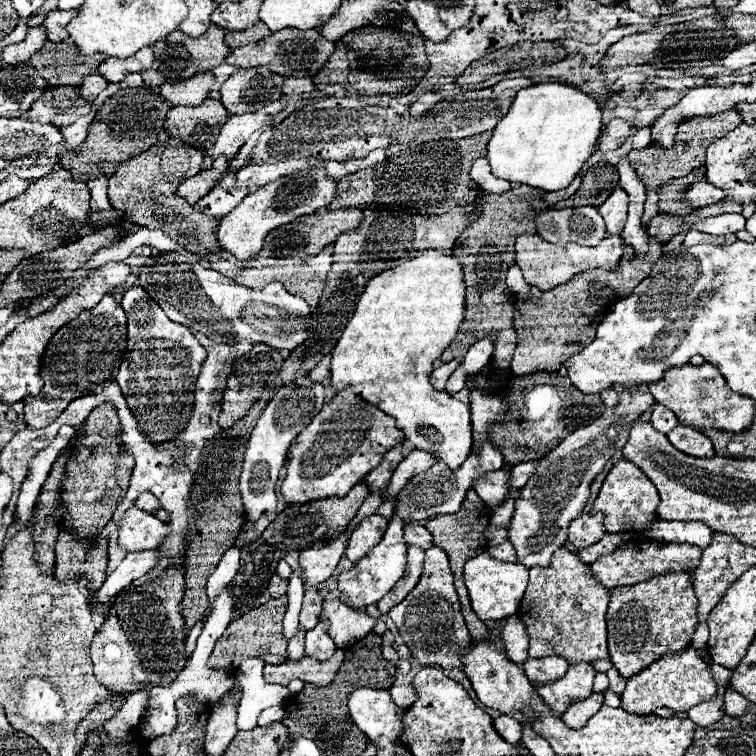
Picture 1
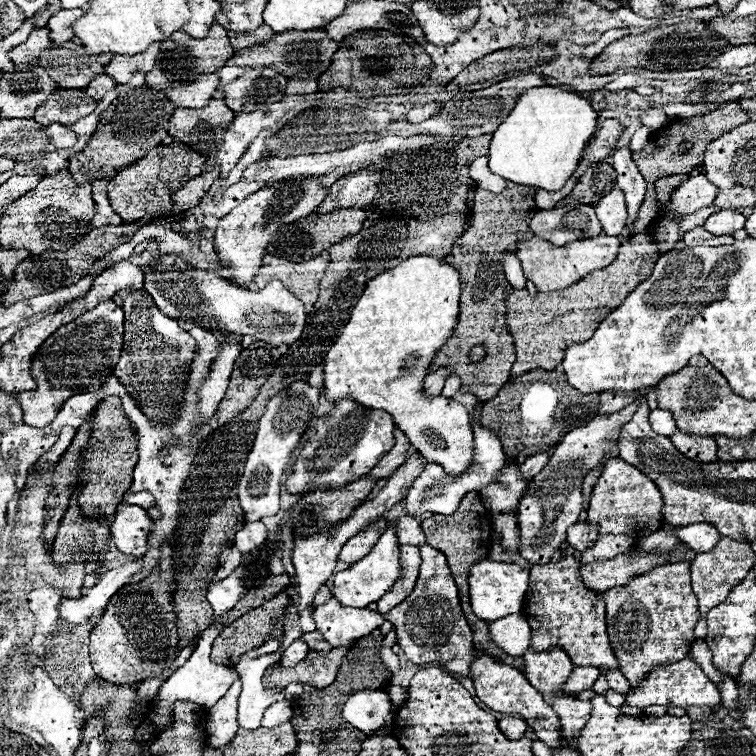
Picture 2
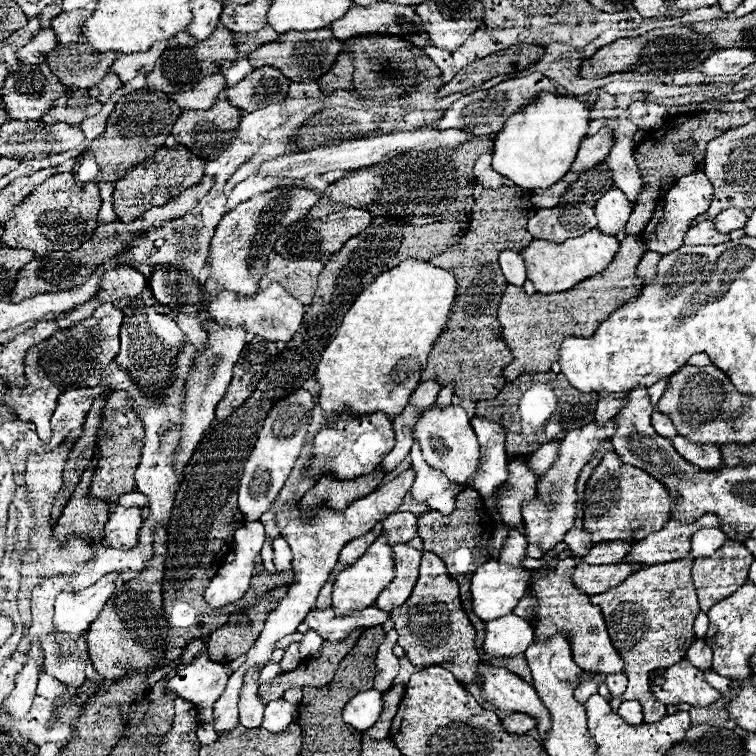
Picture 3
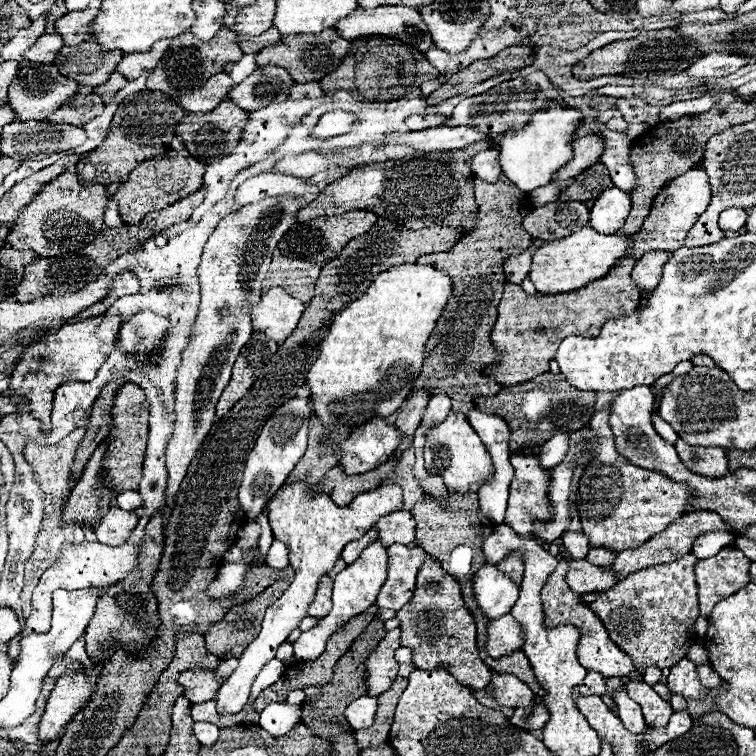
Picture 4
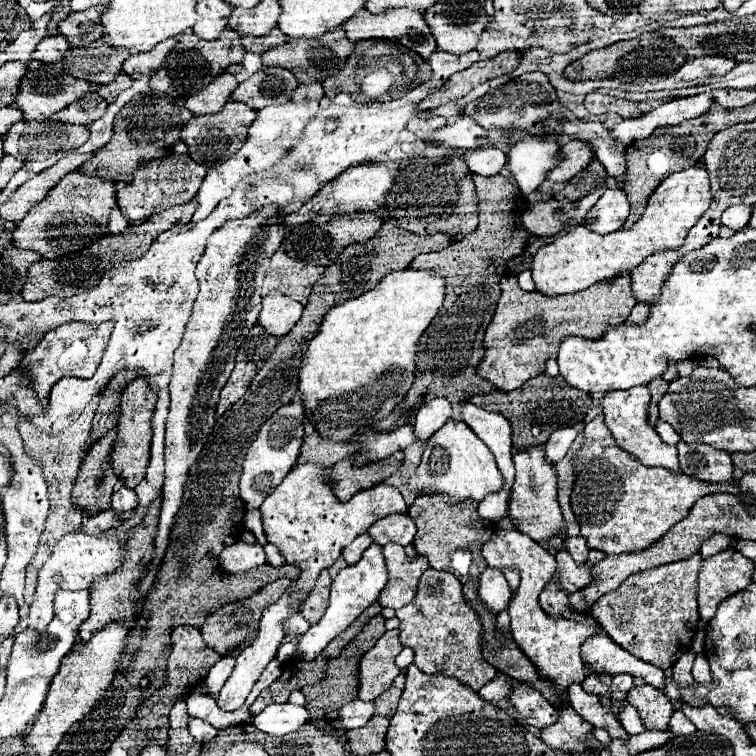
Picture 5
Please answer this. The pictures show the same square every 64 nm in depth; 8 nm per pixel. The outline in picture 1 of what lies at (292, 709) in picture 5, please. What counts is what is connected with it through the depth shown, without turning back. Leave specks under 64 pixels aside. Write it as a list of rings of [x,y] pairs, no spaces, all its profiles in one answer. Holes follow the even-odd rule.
[[[270,706],[270,708],[264,708],[258,716],[258,726],[268,726],[272,722],[280,722],[282,718],[286,716],[284,708],[282,706]]]

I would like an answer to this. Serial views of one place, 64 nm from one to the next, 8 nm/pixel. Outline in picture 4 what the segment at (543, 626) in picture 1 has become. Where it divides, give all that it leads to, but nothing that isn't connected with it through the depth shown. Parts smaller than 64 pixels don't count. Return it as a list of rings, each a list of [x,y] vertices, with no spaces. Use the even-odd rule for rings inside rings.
[[[560,560],[556,570],[548,576],[546,584],[542,586],[540,594],[542,594],[542,608],[544,608],[544,626],[546,628],[554,628],[554,626],[562,626],[562,624],[572,624],[576,626],[582,636],[578,640],[578,650],[576,656],[580,660],[580,664],[588,670],[588,672],[600,672],[606,678],[608,676],[628,676],[634,670],[632,660],[620,652],[620,648],[616,648],[616,644],[608,638],[608,632],[604,628],[604,624],[600,622],[600,618],[596,616],[596,612],[584,604],[580,600],[580,594],[572,592],[570,586],[566,584],[566,574],[568,574],[568,560]]]

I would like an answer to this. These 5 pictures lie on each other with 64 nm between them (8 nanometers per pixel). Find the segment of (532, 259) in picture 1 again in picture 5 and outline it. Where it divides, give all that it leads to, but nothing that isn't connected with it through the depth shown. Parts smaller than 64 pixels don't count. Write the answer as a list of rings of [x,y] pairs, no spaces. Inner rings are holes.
[[[700,166],[686,168],[668,176],[656,192],[650,196],[646,212],[630,230],[618,230],[600,236],[586,226],[578,226],[572,232],[558,236],[552,244],[542,246],[534,254],[532,280],[540,294],[574,294],[592,284],[604,282],[620,274],[620,270],[632,270],[644,262],[646,256],[662,250],[678,250],[684,244],[688,230],[708,210],[712,200],[708,172]]]

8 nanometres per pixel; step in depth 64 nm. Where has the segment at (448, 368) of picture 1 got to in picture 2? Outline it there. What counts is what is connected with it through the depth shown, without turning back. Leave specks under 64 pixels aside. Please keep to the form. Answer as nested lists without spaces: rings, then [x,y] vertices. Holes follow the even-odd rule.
[[[444,368],[444,370],[436,370],[436,372],[430,372],[428,376],[426,376],[426,394],[430,394],[430,396],[434,396],[434,394],[440,394],[442,392],[442,386],[444,386],[444,382],[446,382],[446,378],[448,378],[448,370]]]

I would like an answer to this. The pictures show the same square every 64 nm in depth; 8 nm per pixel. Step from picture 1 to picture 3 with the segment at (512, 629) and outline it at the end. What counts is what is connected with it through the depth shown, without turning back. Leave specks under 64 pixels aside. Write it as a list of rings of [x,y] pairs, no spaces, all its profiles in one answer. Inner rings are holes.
[[[508,614],[486,624],[484,652],[492,656],[522,654],[534,642],[534,632],[528,620]]]

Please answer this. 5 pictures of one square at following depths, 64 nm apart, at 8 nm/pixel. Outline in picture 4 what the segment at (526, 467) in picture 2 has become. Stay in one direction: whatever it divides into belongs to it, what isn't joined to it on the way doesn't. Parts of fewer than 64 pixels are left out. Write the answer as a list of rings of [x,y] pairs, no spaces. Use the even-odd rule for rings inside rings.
[[[560,434],[560,436],[552,436],[540,450],[538,450],[538,462],[544,470],[554,468],[562,458],[564,452],[568,450],[568,434]]]

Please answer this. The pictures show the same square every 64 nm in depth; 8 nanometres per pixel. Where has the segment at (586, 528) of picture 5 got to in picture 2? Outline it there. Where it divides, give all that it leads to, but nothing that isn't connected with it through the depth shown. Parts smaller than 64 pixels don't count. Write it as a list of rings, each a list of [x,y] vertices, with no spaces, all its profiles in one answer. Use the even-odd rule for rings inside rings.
[[[604,392],[604,394],[600,394],[600,414],[612,414],[630,402],[632,402],[632,396]],[[610,458],[598,484],[594,486],[592,500],[588,506],[588,522],[598,524],[600,534],[630,534],[630,536],[644,536],[660,530],[662,526],[662,506],[664,498],[658,486],[642,474],[636,466],[620,460]]]

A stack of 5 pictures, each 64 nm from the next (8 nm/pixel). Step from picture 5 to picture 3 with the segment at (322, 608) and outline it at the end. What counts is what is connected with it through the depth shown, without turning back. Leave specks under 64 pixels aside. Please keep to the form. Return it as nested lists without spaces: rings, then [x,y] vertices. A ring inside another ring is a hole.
[[[328,580],[328,582],[322,586],[322,590],[320,590],[320,594],[318,594],[318,600],[316,600],[316,610],[328,608],[330,604],[332,604],[332,580]]]

